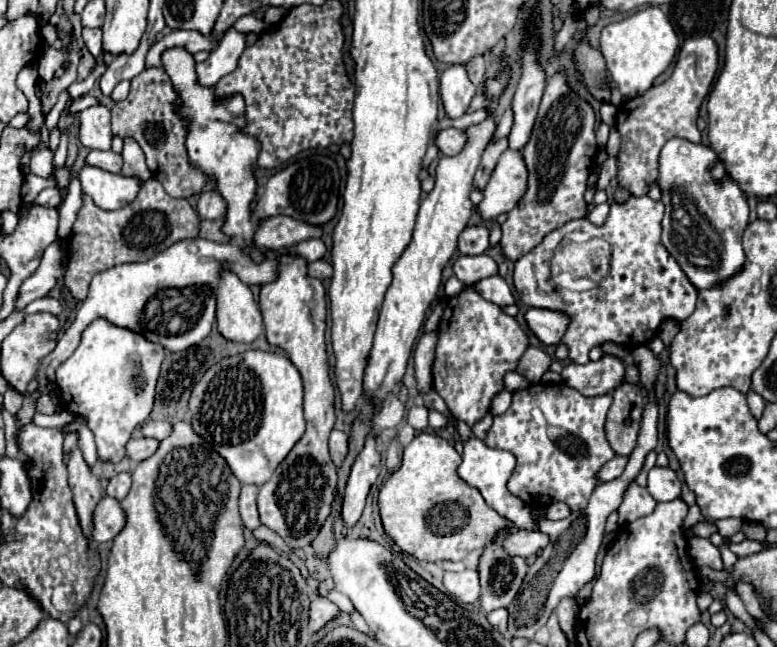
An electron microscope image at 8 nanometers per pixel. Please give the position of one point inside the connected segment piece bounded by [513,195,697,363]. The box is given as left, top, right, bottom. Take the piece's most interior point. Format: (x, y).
(645, 286)

